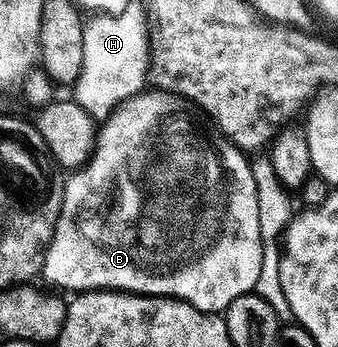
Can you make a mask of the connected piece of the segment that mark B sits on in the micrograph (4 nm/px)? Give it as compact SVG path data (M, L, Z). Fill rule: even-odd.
M154 87L148 88L141 93L134 93L129 99L125 99L117 108L110 113L105 120L98 126L95 134L95 149L91 152L91 157L88 158L84 165L79 166L74 170L63 182L63 198L61 199L61 211L57 215L57 227L53 231L53 239L47 248L47 254L43 256L43 271L41 274L42 280L47 280L48 286L54 287L56 290L64 291L63 289L75 289L71 291L90 291L93 289L118 289L121 293L144 293L150 297L175 297L178 301L189 303L193 307L197 307L197 311L205 311L206 313L222 314L228 307L229 303L233 303L233 299L237 299L241 295L252 292L257 283L257 275L261 275L261 263L263 262L263 240L261 239L261 226L257 216L257 187L253 183L253 171L248 154L244 150L227 140L226 137L218 132L206 129L199 122L201 118L200 110L196 109L190 101L183 97L178 97L176 93L167 93L163 89Z

